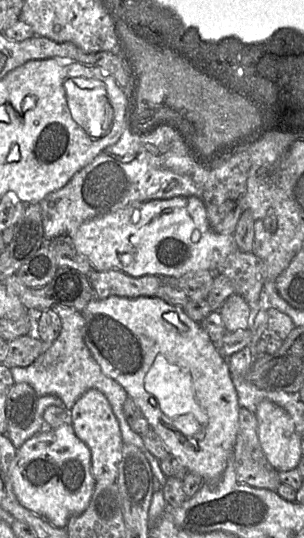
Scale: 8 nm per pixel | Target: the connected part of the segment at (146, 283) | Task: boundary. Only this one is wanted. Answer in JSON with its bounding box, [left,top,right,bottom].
[88,270,162,298]

